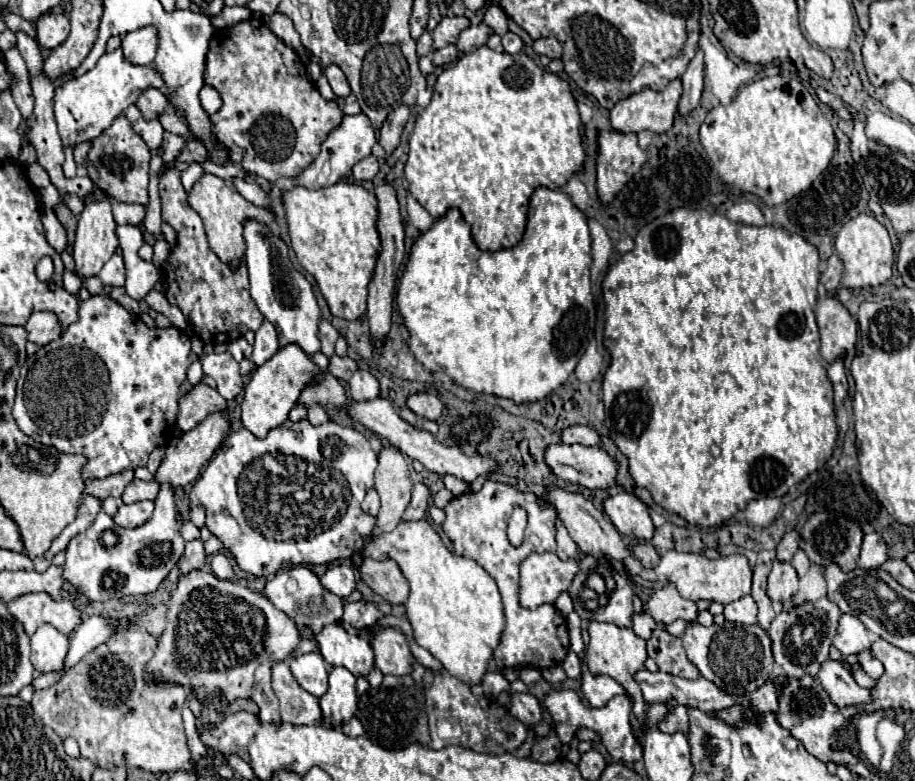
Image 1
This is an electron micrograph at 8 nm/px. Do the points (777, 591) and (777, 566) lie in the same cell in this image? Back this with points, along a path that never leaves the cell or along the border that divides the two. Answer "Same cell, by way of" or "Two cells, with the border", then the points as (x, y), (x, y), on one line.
Same cell, by way of (774, 579)

